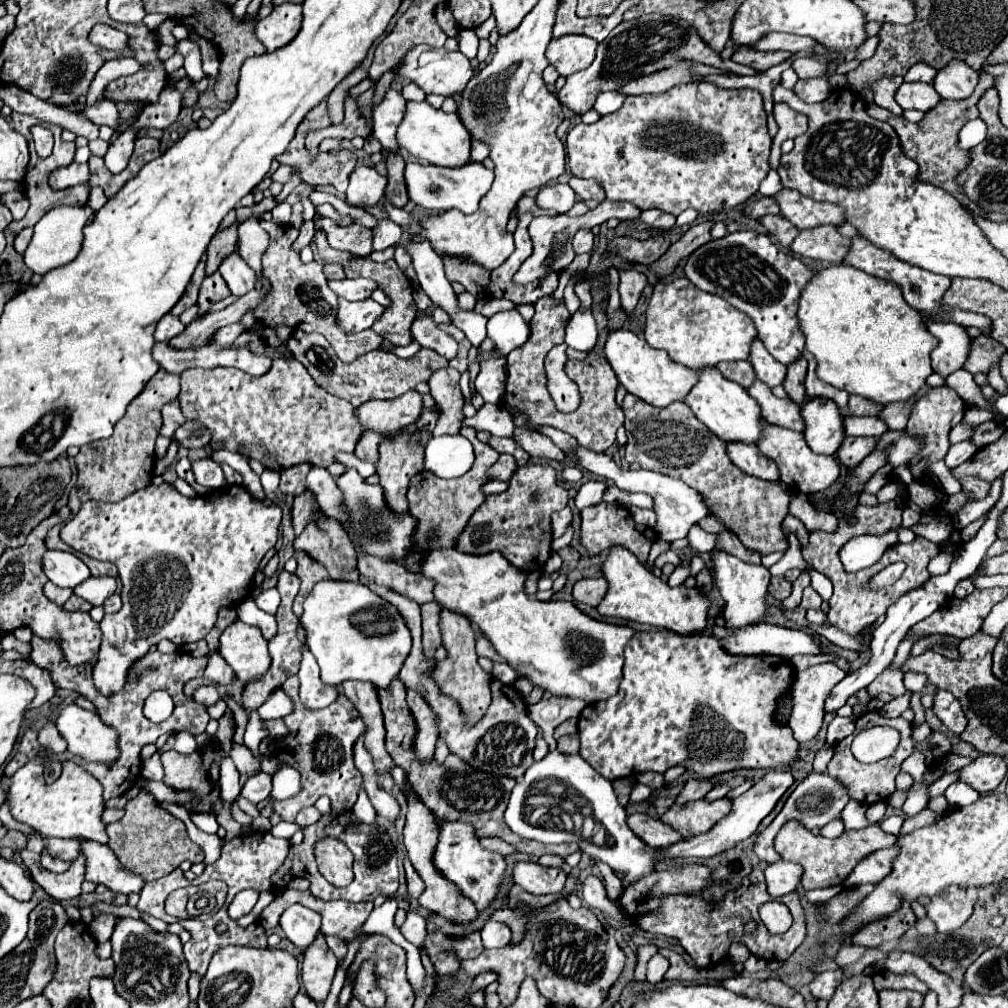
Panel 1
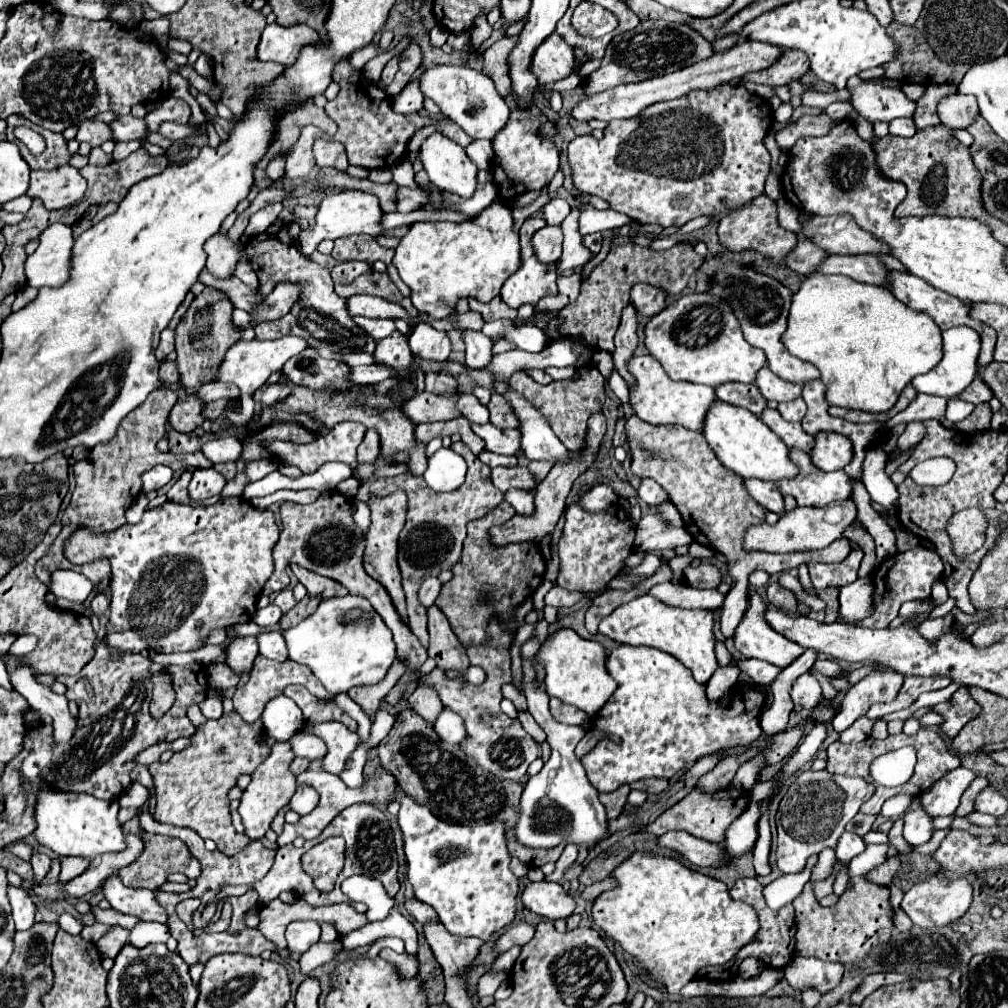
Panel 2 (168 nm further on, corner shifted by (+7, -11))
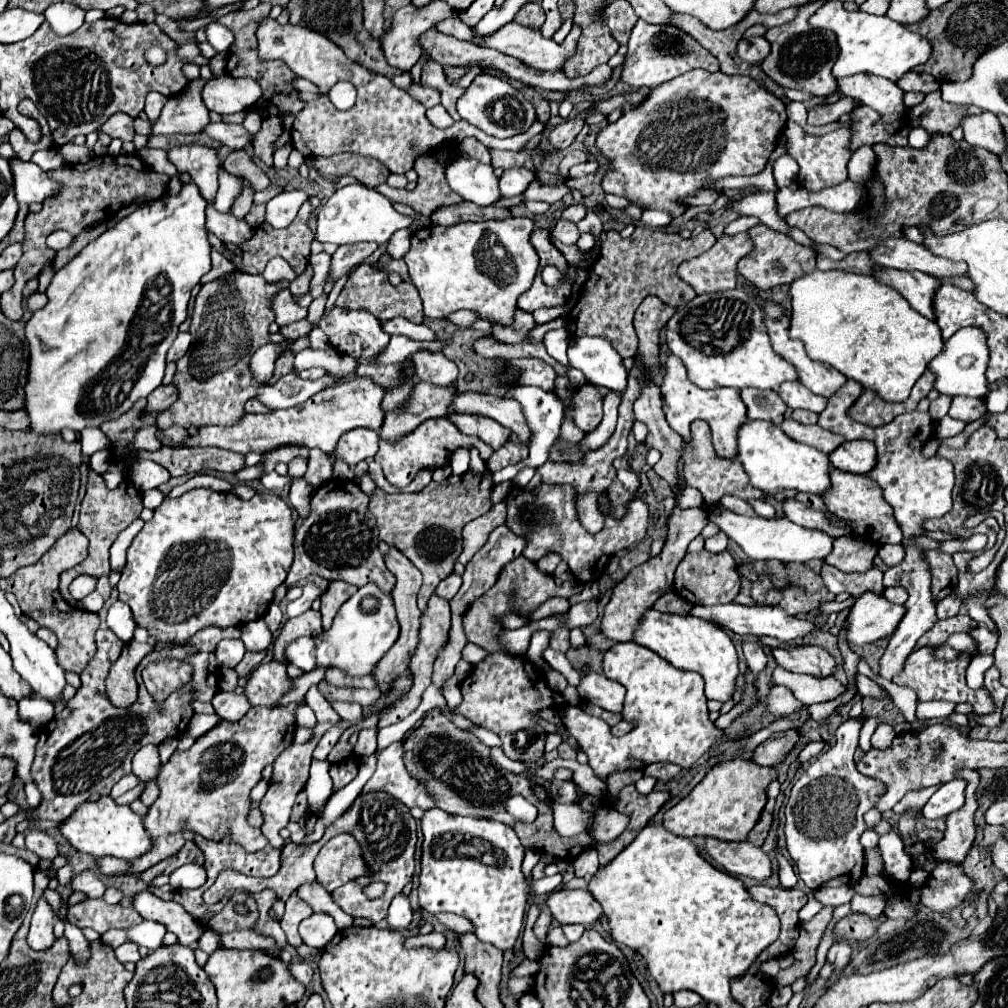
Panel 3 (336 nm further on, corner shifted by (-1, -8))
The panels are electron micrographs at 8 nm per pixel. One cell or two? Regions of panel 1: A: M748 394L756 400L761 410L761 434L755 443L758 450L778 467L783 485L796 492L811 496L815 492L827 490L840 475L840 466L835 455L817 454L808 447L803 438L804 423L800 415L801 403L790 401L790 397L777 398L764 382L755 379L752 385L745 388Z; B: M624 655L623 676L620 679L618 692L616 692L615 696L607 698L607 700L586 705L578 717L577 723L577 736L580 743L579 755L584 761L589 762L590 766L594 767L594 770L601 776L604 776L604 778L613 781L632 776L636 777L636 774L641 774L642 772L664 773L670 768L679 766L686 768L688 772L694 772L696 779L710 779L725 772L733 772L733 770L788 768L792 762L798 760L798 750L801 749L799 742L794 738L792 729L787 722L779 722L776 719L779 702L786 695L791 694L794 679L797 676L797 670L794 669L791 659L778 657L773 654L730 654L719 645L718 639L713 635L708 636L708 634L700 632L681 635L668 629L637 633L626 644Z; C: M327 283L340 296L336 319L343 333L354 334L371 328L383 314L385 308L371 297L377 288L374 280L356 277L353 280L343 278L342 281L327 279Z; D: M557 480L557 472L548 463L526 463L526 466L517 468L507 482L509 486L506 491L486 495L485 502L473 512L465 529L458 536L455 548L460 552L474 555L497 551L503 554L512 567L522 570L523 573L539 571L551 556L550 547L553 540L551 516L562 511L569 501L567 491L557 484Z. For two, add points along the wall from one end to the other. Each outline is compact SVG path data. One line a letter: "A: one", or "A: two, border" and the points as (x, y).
A: two, border (762, 419), (775, 425), (802, 432)
B: one
C: two, border (340, 297), (350, 300), (370, 297)
D: one

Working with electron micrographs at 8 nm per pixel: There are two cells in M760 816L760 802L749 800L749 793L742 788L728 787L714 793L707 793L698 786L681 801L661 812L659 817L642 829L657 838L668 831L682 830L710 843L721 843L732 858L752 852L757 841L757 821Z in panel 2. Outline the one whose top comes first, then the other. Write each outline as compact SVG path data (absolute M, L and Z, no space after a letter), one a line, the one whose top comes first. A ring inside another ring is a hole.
M693 786L691 792L686 797L683 797L681 801L661 812L659 817L642 829L649 834L652 833L657 838L668 831L682 830L687 831L690 835L699 837L699 839L704 839L704 841L723 844L728 826L745 812L749 803L749 793L742 788L728 787L716 790L714 793L707 793L702 788Z
M750 801L745 812L731 822L725 832L722 846L732 858L752 852L757 841L757 821L760 816L760 802Z

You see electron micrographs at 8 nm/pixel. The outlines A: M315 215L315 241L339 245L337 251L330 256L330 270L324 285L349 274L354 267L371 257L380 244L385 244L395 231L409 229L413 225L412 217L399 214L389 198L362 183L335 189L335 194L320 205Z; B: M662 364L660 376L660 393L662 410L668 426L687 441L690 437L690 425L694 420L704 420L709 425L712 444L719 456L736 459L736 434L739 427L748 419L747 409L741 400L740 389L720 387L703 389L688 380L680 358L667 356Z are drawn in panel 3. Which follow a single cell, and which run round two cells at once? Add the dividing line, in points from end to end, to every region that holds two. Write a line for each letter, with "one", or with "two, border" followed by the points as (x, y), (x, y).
A: two, border (379, 244), (368, 240), (339, 245)
B: one

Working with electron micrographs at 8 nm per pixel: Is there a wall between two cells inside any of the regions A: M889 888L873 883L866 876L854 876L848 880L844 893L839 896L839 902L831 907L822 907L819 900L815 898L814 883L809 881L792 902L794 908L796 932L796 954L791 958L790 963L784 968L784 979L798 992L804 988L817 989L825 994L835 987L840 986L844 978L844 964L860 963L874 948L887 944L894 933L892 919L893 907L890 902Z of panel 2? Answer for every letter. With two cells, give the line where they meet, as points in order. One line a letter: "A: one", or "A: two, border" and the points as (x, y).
A: two, border (796, 954), (814, 956), (843, 964)

